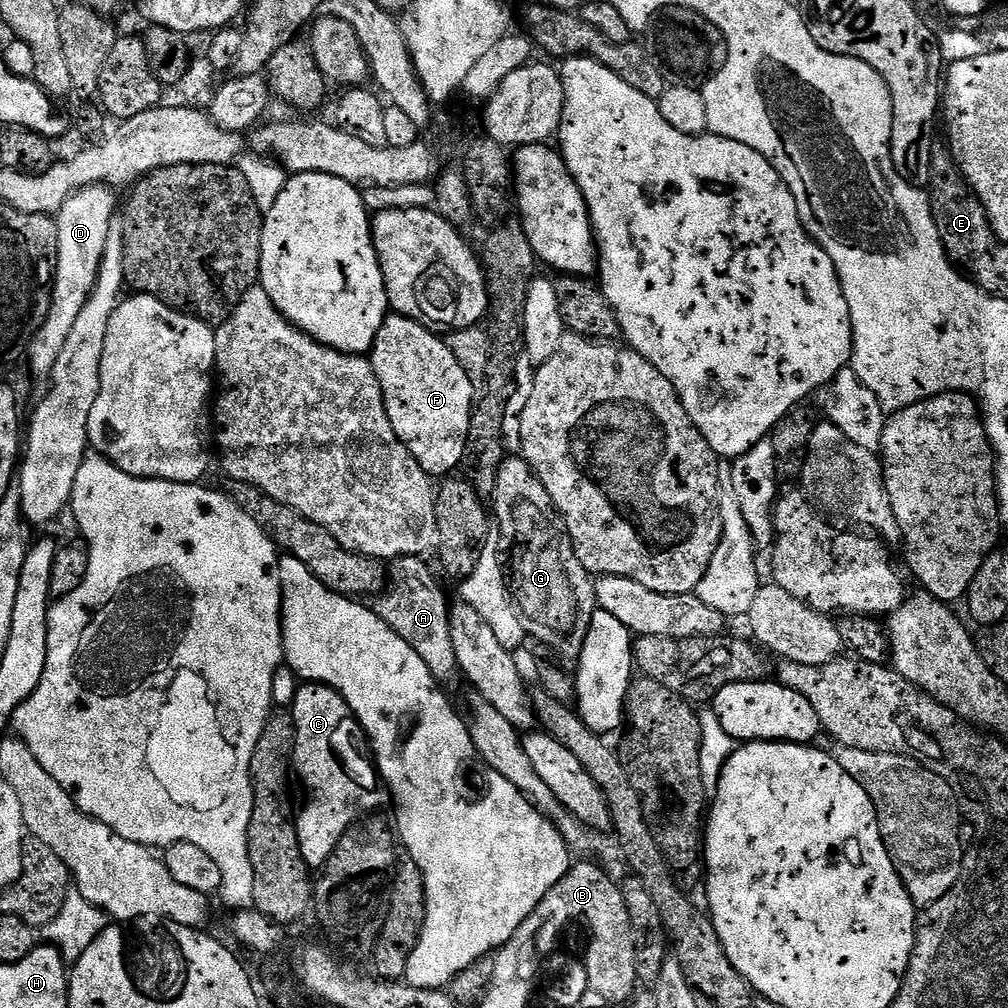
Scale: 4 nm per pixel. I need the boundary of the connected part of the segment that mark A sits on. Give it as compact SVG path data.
M399 556L391 561L386 568L386 583L382 591L375 597L374 610L394 634L398 634L407 644L426 662L426 666L432 671L432 677L437 682L445 682L452 675L457 675L458 667L454 654L453 643L450 640L450 600L444 597L440 584L436 581L434 573L428 569L427 559L424 556Z

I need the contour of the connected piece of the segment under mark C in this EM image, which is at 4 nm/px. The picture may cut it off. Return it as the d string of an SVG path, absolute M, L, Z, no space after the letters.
M304 682L299 686L301 688L297 690L294 702L290 706L295 726L295 748L291 763L294 765L295 775L300 775L299 783L302 785L303 795L308 795L308 801L303 801L302 813L304 820L312 820L312 824L316 824L316 820L328 820L328 824L336 824L336 828L320 828L320 832L324 832L324 836L338 836L341 839L342 834L346 834L347 830L344 824L350 827L357 819L356 808L361 808L364 811L361 813L364 814L375 813L380 810L376 808L383 806L386 792L378 779L378 769L373 757L371 755L360 757L360 752L352 741L352 736L359 737L362 729L352 715L352 711L348 709L347 702L333 688L328 688L325 684Z

